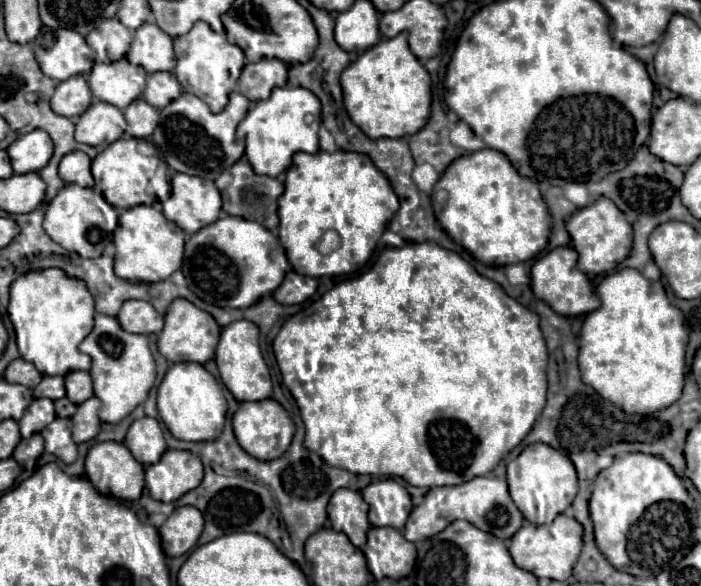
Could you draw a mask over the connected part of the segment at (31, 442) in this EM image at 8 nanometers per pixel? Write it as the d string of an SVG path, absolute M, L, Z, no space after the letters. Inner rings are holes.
M32 435L32 439L22 439L14 451L14 459L20 463L22 469L34 471L36 469L36 459L44 451L44 439L42 435Z

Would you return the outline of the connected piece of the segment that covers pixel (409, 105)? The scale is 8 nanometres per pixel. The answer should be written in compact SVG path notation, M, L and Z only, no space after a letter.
M406 35L382 39L348 65L340 77L350 119L370 137L406 137L424 127L430 115L430 73L412 55Z

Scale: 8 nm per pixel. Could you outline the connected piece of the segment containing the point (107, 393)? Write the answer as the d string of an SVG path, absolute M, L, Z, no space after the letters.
M96 313L94 329L86 335L86 339L78 345L78 349L92 359L90 377L94 385L94 395L102 401L100 421L104 423L120 423L126 415L130 415L140 403L146 401L148 391L156 381L156 365L148 347L146 335L134 335L120 327L116 317Z

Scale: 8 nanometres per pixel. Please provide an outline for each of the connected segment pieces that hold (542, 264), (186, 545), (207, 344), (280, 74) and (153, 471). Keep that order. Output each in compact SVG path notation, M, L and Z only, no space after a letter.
M556 247L538 259L532 267L532 291L538 299L546 301L556 313L564 317L578 317L600 307L600 299L596 297L590 279L576 267L578 255L574 247Z
M176 507L166 523L158 529L162 537L162 549L168 557L180 557L188 553L204 529L204 517L196 507Z
M174 299L166 313L164 329L158 335L158 349L168 361L174 361L174 363L180 363L180 361L206 363L216 353L218 337L220 337L220 325L214 321L210 313L198 309L186 299Z
M262 59L258 63L244 65L238 79L238 91L250 101L268 99L274 87L288 83L288 67L280 59Z
M168 449L160 463L145 469L145 488L156 501L176 501L184 493L196 489L204 477L200 457L190 451Z

